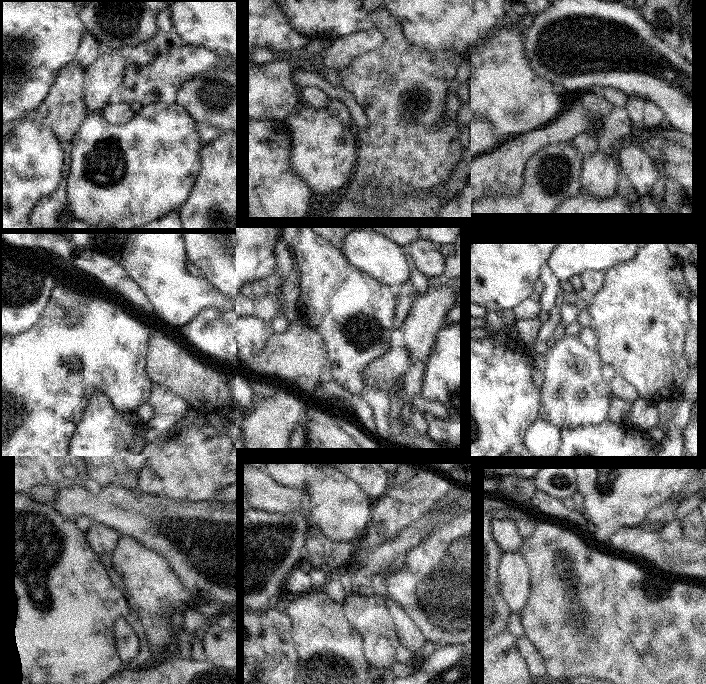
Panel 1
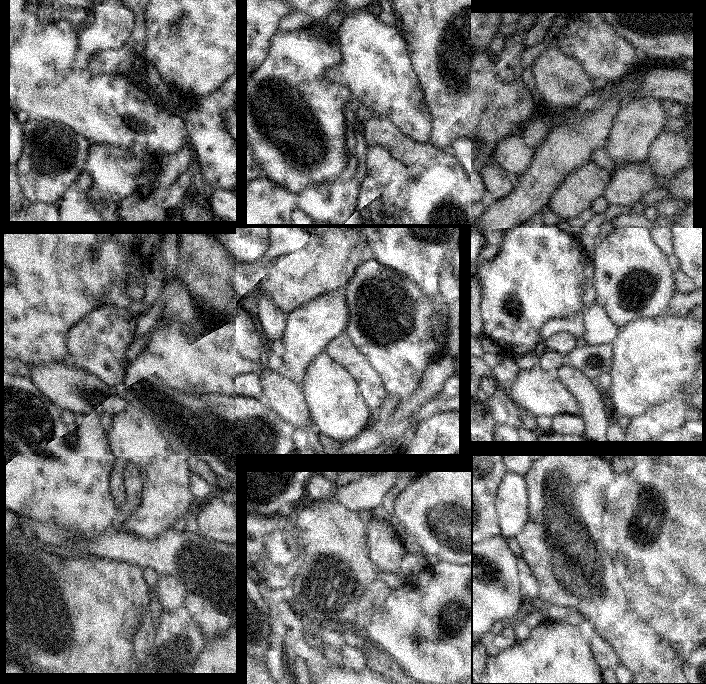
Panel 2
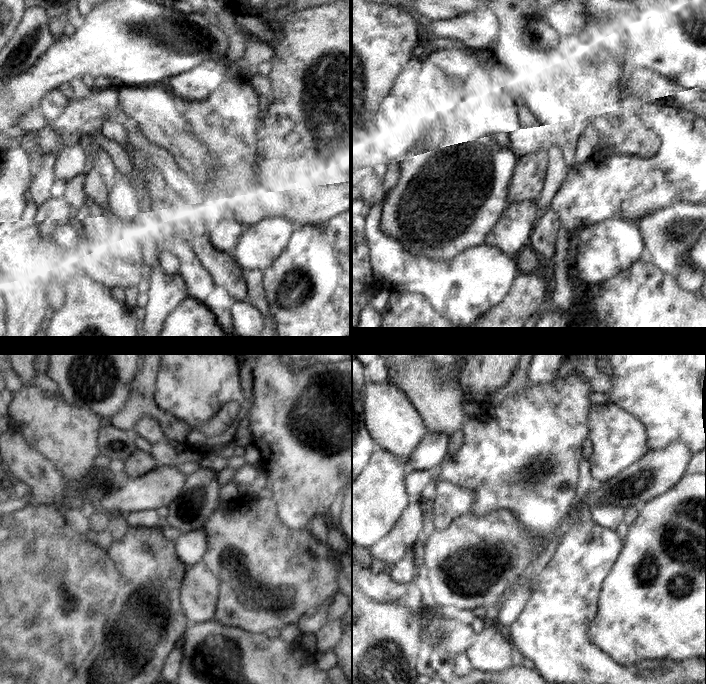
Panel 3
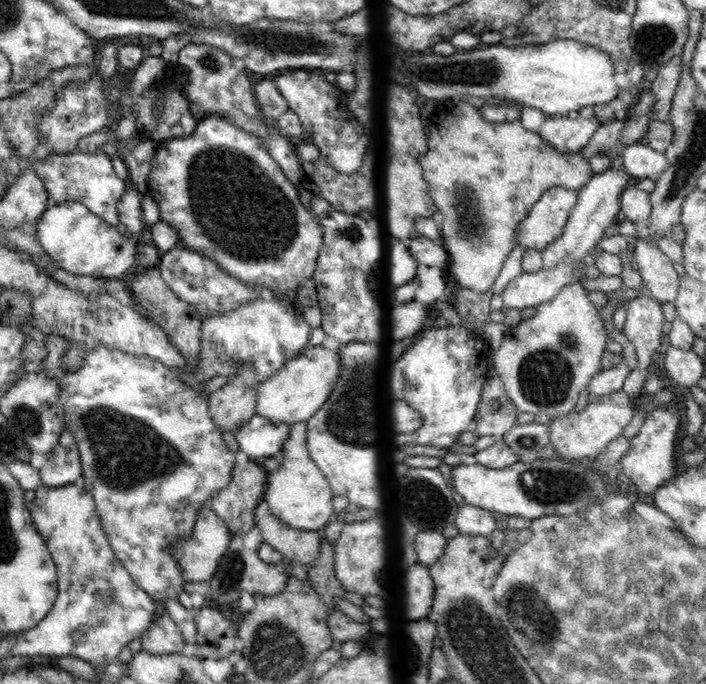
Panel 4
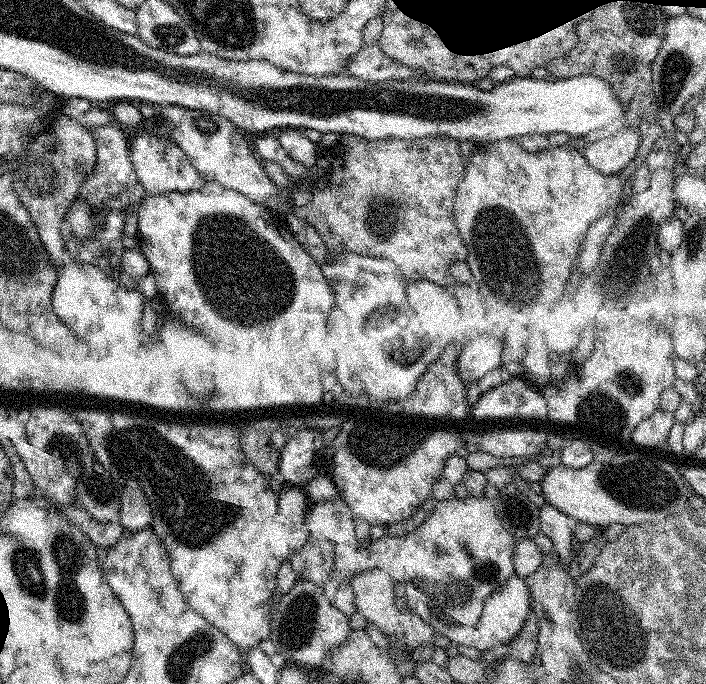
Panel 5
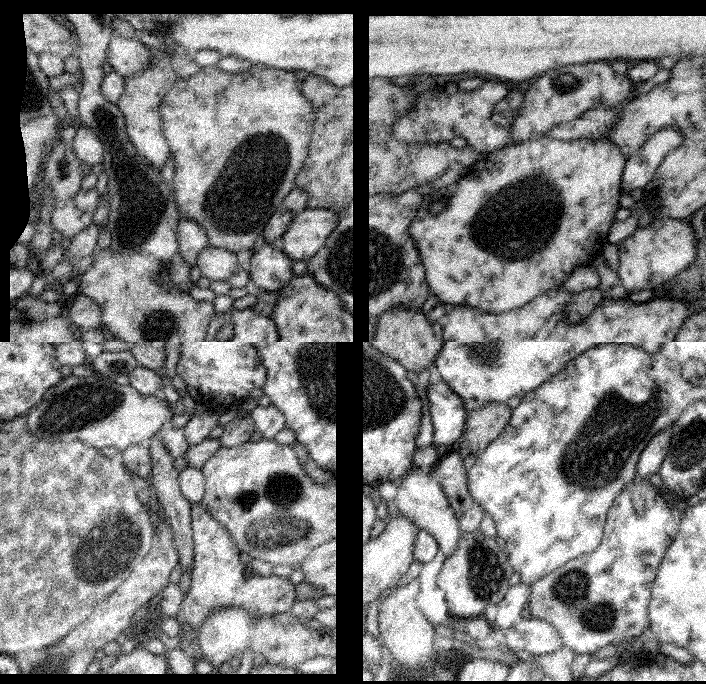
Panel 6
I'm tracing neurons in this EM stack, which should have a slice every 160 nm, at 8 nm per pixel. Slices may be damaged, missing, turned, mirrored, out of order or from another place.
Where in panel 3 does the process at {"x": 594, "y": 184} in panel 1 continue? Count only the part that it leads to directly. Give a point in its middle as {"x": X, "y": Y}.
{"x": 108, "y": 271}

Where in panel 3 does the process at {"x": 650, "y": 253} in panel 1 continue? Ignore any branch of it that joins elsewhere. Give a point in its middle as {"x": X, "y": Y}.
{"x": 17, "y": 246}

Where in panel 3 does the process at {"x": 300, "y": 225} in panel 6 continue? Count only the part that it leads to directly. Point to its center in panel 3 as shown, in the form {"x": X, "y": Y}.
{"x": 263, "y": 242}

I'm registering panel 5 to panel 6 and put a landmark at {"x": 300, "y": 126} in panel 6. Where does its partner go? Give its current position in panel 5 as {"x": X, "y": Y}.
{"x": 462, "y": 199}

